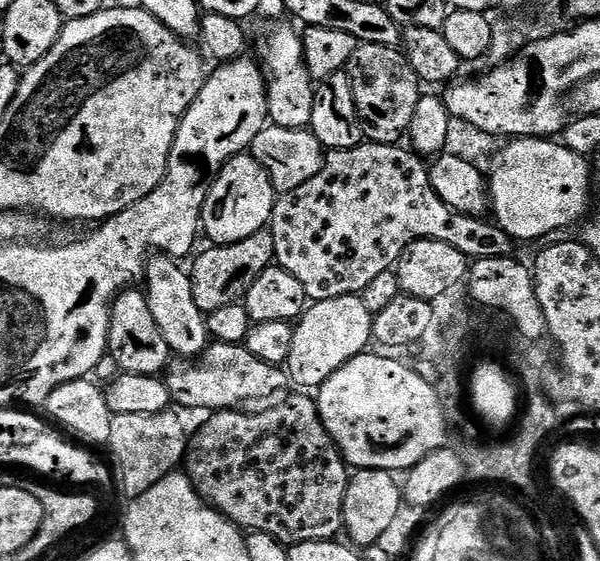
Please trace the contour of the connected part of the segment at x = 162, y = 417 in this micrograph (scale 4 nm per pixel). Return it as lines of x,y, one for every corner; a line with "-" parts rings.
168,410
155,415
121,414
112,417
107,448
121,468
119,474
126,499
140,497
184,461
189,434
185,432
182,420
174,412
176,411

